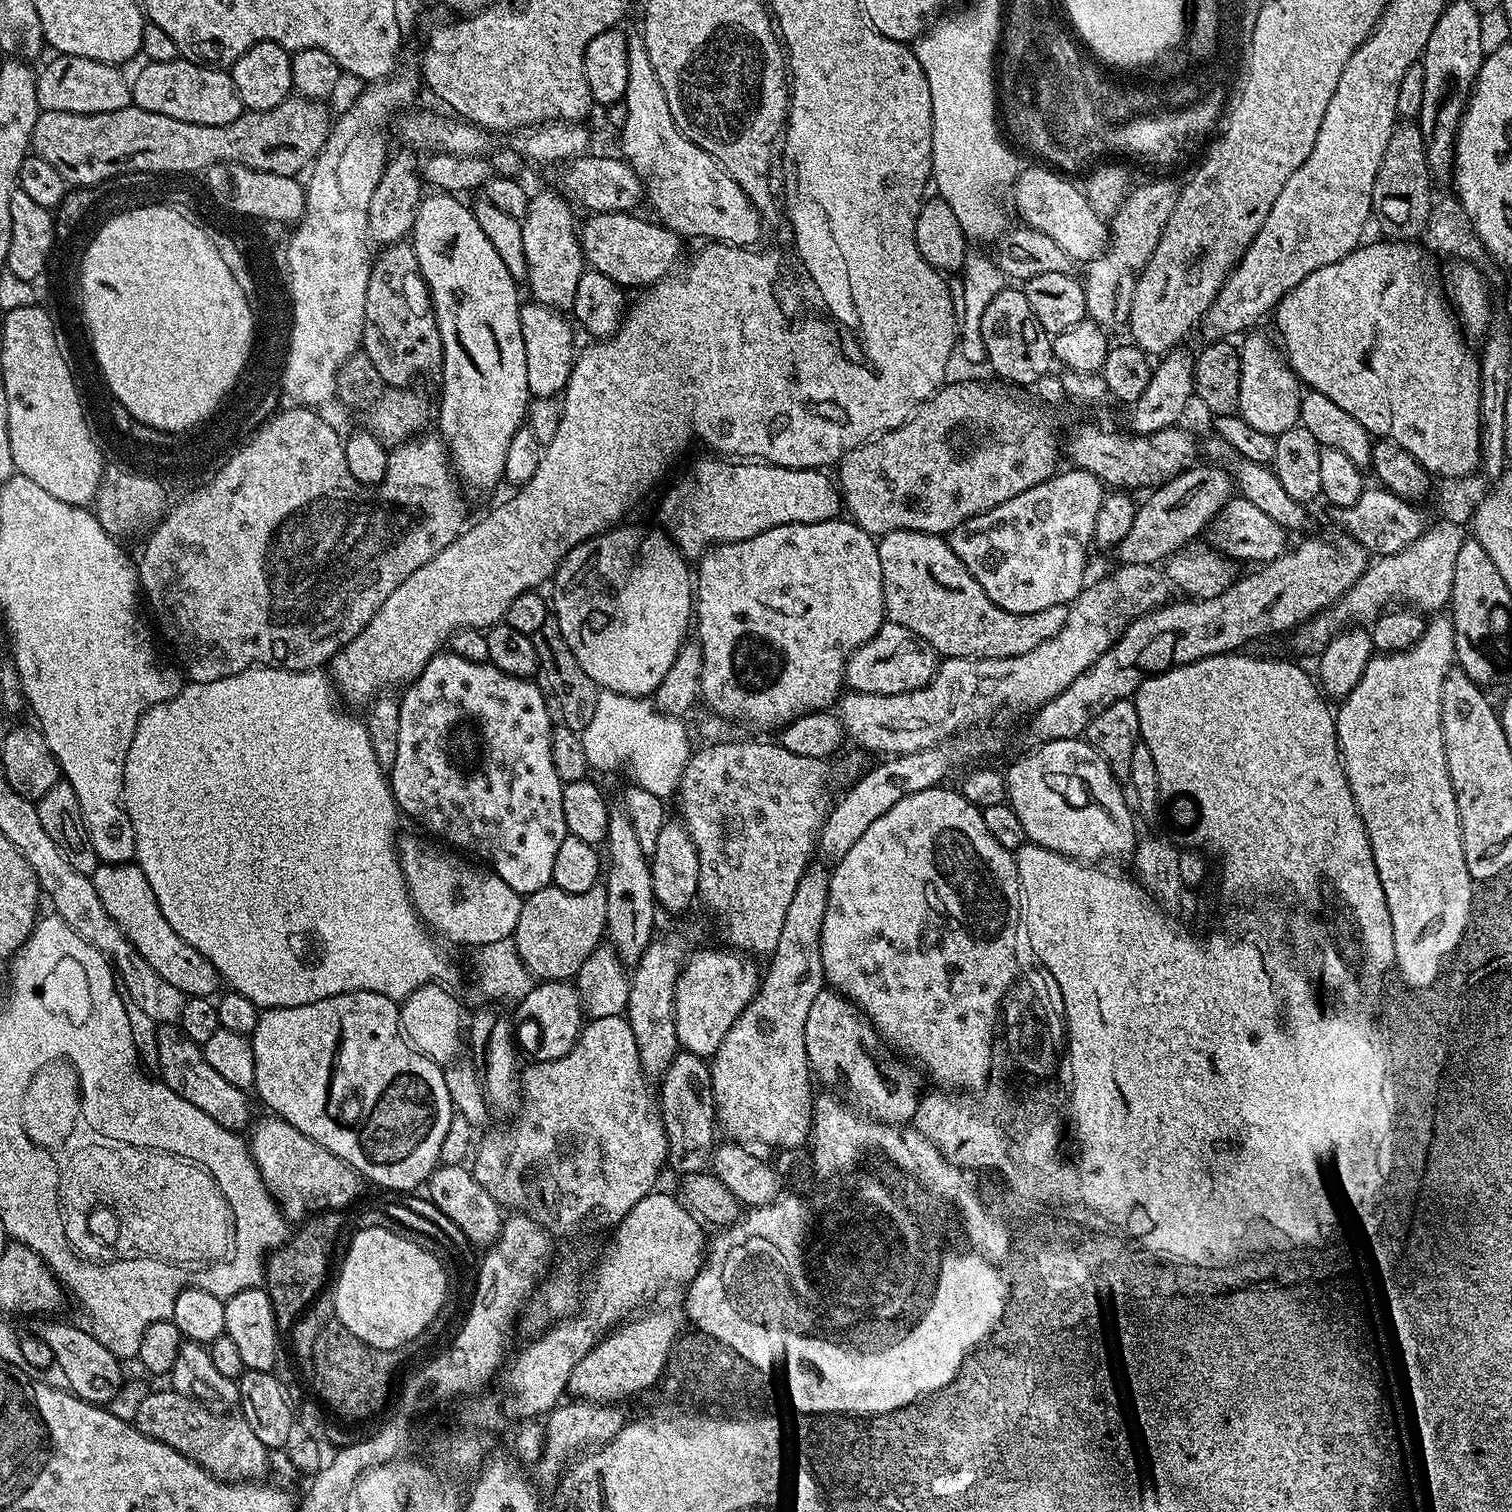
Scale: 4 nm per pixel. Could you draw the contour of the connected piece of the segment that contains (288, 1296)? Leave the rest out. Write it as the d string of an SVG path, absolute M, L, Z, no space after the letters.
M325 1210L311 1218L305 1219L299 1225L300 1229L293 1231L288 1239L280 1247L275 1248L267 1257L266 1267L264 1269L263 1283L266 1285L266 1291L270 1302L274 1306L277 1325L281 1329L291 1329L296 1323L298 1317L307 1309L308 1305L321 1295L324 1279L328 1276L328 1263L332 1260L332 1251L336 1248L336 1239L340 1236L340 1227L343 1226L344 1220L339 1211Z

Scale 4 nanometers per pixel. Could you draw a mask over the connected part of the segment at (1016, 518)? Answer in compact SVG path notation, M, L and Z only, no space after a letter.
M1073 467L1072 472L1053 474L1046 482L962 522L946 539L954 554L970 570L972 577L1002 610L1030 614L1046 606L1068 606L1085 587L1084 567L1088 564L1088 543L1094 540L1098 506L1102 506L1106 485L1093 472Z

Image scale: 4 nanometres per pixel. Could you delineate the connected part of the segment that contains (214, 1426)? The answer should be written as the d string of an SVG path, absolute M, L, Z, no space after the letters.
M152 1390L139 1407L134 1421L136 1429L166 1446L178 1450L200 1468L206 1469L215 1480L225 1482L256 1482L269 1471L269 1448L258 1442L254 1430L239 1414L212 1412L192 1396L171 1390Z

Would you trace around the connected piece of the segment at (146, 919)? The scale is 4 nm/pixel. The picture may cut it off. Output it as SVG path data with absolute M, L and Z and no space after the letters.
M101 866L96 869L94 879L98 898L102 906L106 906L106 914L114 918L114 922L124 931L125 938L138 950L138 954L142 954L142 958L146 958L146 962L150 962L156 973L170 982L170 986L175 986L185 997L212 998L221 991L222 981L218 970L205 956L200 956L198 950L190 946L190 942L182 942L182 938L174 934L142 869L138 866Z

